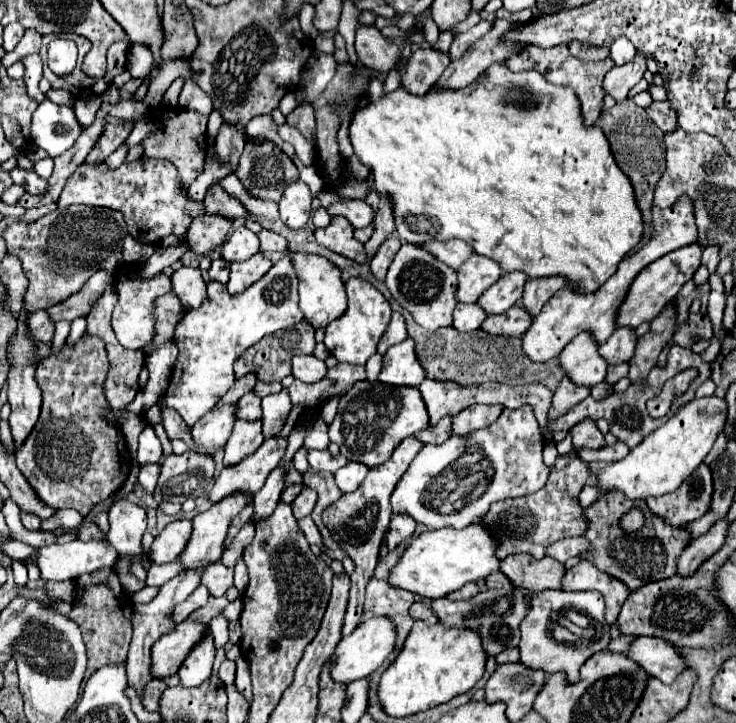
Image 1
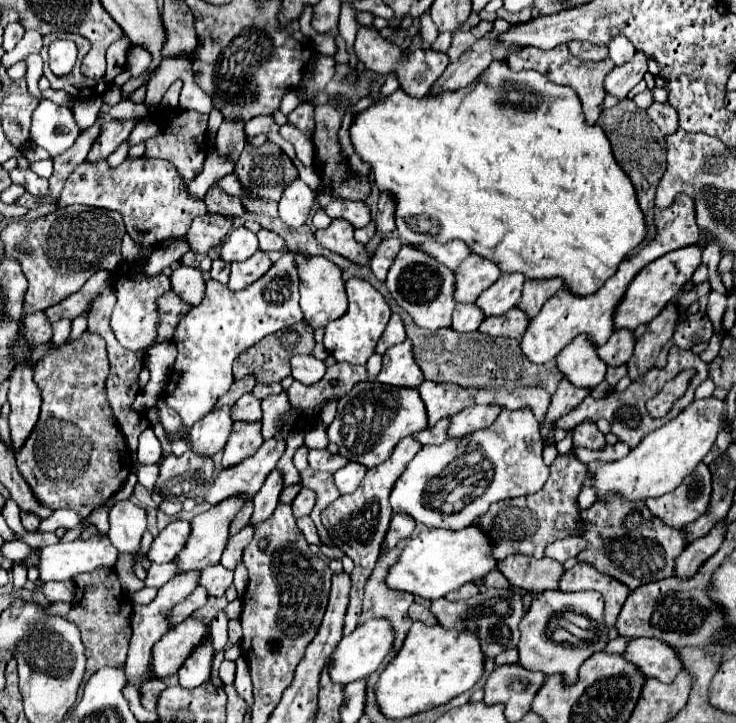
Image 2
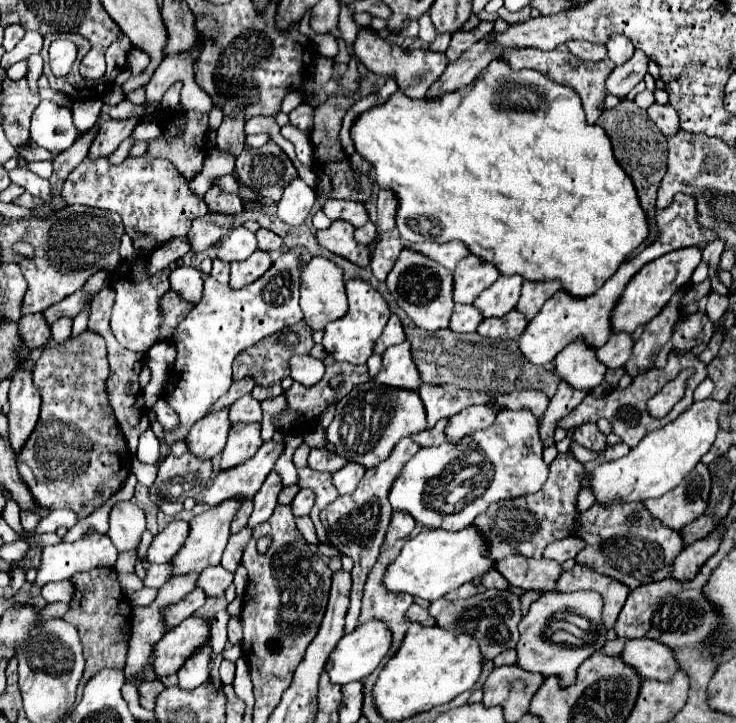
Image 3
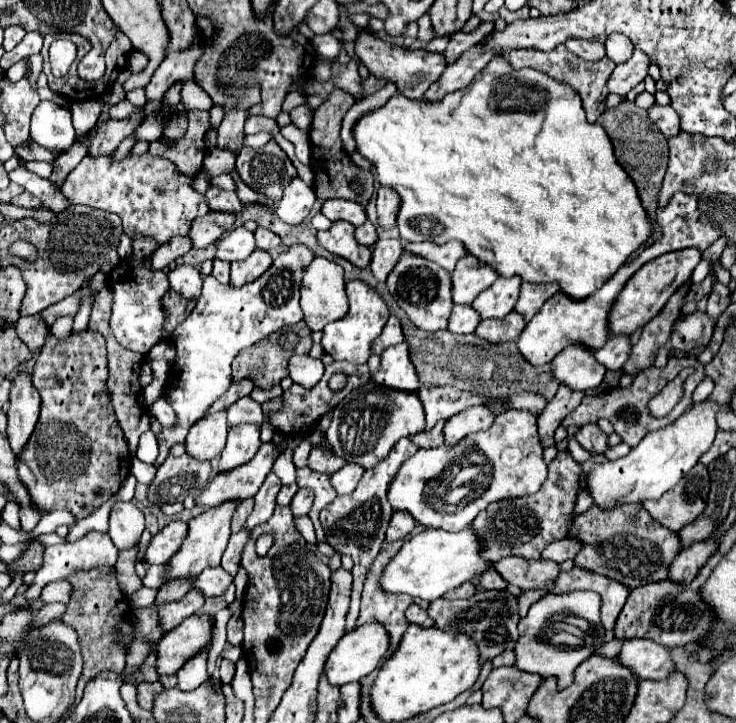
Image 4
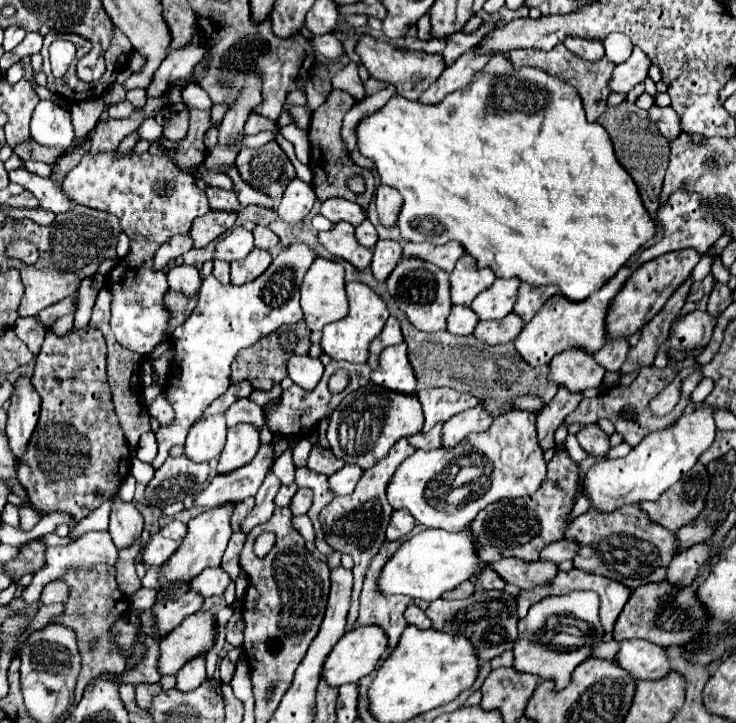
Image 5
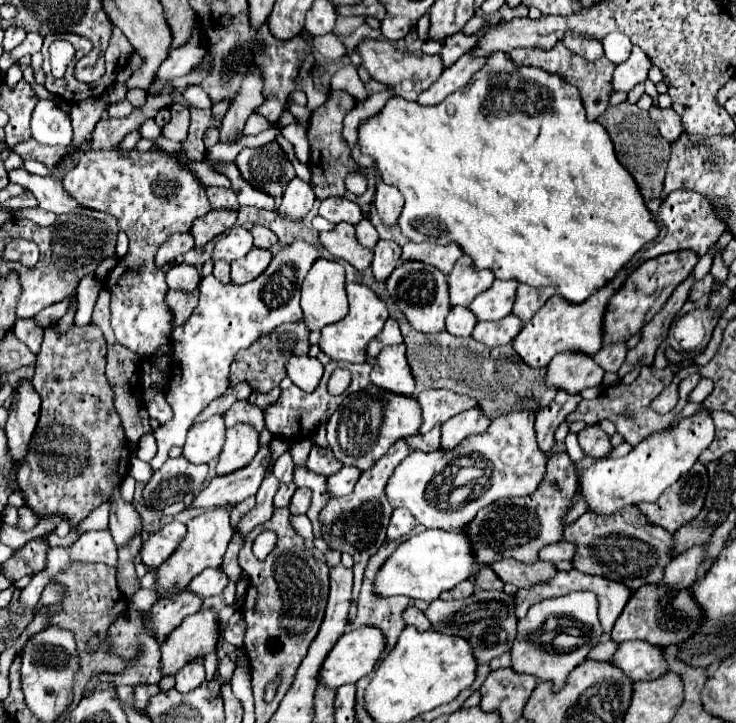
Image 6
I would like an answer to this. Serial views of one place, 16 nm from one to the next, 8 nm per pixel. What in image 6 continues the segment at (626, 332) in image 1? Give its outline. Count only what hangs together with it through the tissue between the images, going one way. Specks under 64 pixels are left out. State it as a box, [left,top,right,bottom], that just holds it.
[594,342,626,372]

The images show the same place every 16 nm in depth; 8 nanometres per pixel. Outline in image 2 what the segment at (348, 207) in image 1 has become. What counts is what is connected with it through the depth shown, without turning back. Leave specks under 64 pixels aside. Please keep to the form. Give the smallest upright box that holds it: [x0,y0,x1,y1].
[324,200,370,228]

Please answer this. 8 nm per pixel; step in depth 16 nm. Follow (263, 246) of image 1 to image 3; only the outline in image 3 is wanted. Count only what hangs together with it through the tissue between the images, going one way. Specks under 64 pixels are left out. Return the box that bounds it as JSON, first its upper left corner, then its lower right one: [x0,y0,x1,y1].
[256,228,282,252]

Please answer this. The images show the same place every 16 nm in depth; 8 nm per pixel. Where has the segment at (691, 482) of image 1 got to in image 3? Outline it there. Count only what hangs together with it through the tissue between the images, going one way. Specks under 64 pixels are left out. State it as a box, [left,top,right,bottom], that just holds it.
[644,464,710,530]

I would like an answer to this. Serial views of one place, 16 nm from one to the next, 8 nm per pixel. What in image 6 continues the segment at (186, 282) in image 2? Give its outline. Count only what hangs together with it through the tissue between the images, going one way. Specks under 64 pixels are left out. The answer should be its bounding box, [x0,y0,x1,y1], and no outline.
[166,262,200,292]

